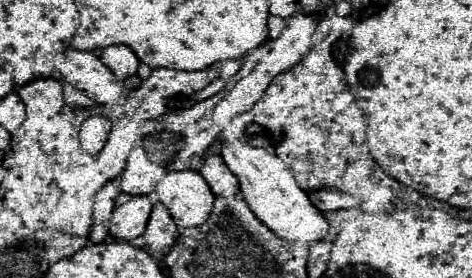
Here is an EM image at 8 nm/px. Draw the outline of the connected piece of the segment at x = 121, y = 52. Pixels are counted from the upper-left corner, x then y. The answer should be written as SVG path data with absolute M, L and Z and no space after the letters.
M111 44L103 48L103 62L117 78L125 78L137 72L137 54L125 44Z

